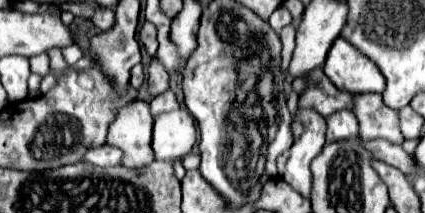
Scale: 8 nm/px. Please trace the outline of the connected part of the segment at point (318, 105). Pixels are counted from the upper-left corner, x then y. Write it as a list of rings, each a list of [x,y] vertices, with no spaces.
[[[315,68],[309,76],[309,88],[299,98],[299,106],[315,108],[321,116],[331,116],[337,110],[353,110],[353,94],[337,90],[321,68]]]

